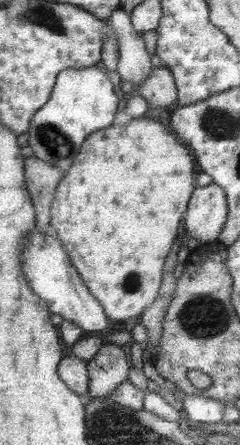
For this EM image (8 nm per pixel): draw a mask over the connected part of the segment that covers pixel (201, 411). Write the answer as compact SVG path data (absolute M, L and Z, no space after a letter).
M199 394L186 395L179 400L179 408L185 411L185 417L192 423L222 423L223 407L220 401Z

